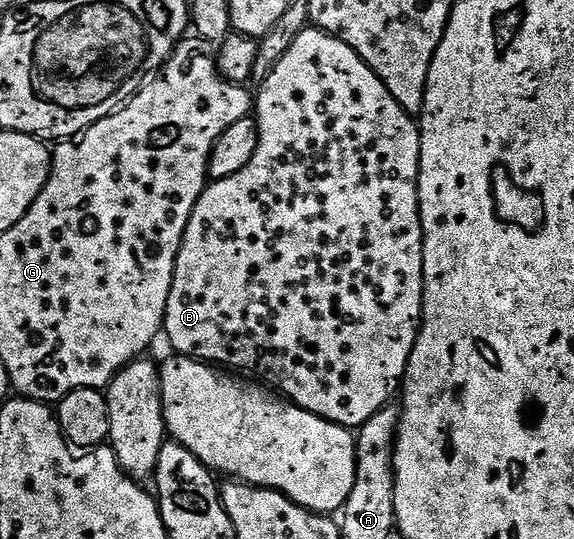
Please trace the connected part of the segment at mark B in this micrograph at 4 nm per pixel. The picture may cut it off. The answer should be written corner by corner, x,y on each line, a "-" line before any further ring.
316,28
302,32
299,40
287,48
283,60
275,64
271,76
260,83
258,90
261,91
255,94
255,121
259,144
255,148
255,156
251,156
251,164
235,172
235,176
227,176
218,182
210,181
199,196
177,253
163,334
169,337
178,355
252,376
266,387
280,392
294,406
301,406
328,422
346,428
359,428
371,420
375,412
390,405
392,398
389,397
398,393
423,321
423,232
417,199
417,177
421,171
421,131
418,123
395,100
395,96
387,92
376,72
342,38

